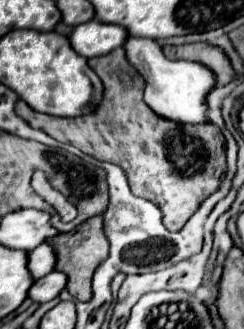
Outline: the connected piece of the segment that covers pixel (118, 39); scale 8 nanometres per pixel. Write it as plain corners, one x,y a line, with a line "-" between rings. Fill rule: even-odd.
90,20
74,28
70,44
74,50
86,58
104,56
114,48
122,48
128,40
128,30
118,24
106,24
100,20

